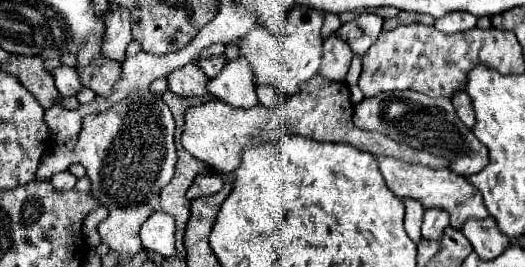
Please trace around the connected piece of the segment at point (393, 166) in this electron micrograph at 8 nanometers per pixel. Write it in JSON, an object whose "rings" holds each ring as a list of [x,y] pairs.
{"rings":[[[377,156],[379,170],[387,182],[387,186],[399,196],[399,198],[415,198],[419,200],[425,208],[443,208],[451,216],[451,226],[461,228],[467,218],[487,218],[487,210],[483,204],[483,198],[475,186],[471,186],[463,176],[455,174],[453,170],[431,170],[427,166],[417,166],[417,164],[407,164],[395,158],[383,158]]]}

